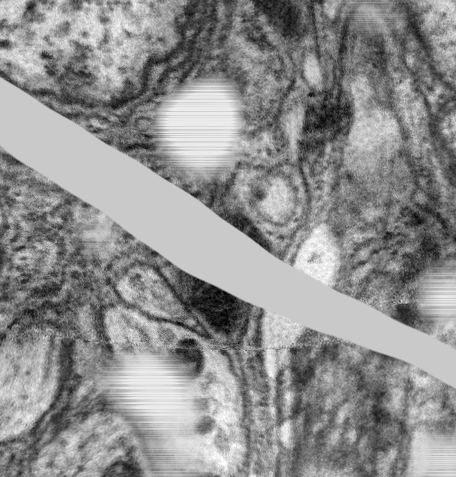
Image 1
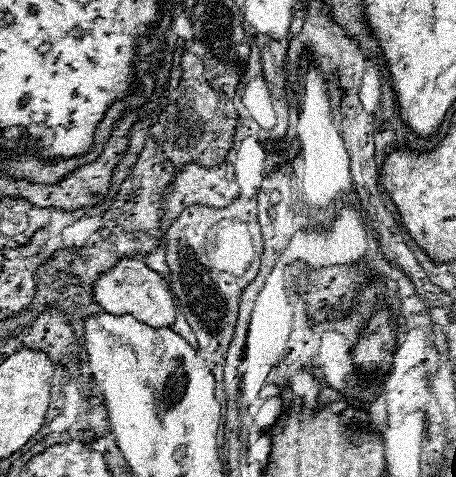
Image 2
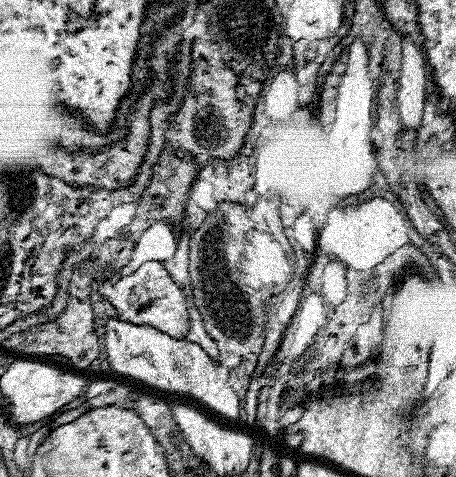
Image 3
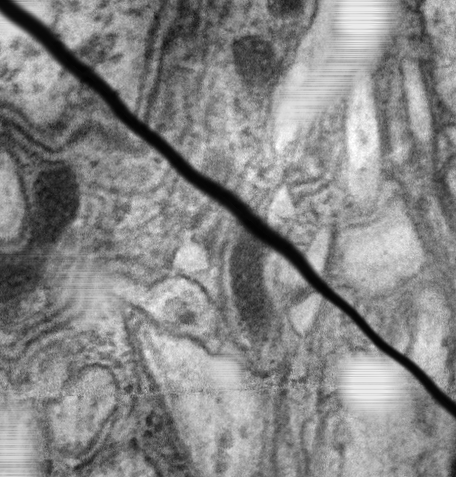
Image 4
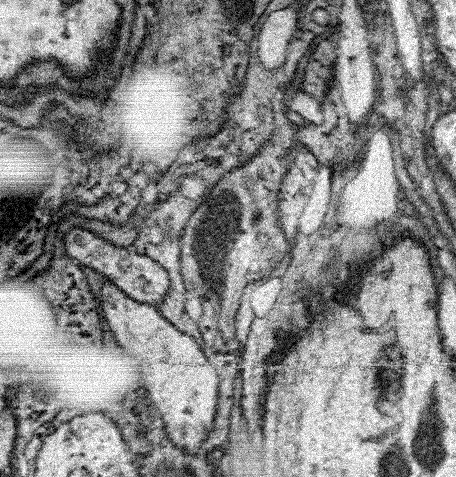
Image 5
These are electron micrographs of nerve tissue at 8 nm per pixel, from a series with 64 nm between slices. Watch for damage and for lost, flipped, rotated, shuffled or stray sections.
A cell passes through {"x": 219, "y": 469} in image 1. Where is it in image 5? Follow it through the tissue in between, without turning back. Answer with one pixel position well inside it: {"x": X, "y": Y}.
{"x": 175, "y": 369}

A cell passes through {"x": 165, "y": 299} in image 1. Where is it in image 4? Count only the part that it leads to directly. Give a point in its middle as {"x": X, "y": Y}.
{"x": 181, "y": 307}

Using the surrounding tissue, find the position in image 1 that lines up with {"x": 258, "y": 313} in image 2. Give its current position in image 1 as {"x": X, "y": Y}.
{"x": 300, "y": 257}

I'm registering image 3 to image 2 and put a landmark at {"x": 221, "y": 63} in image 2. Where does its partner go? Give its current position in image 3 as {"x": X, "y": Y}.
{"x": 253, "y": 69}

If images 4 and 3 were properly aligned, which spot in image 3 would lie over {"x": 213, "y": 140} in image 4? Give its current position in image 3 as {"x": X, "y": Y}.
{"x": 200, "y": 100}

